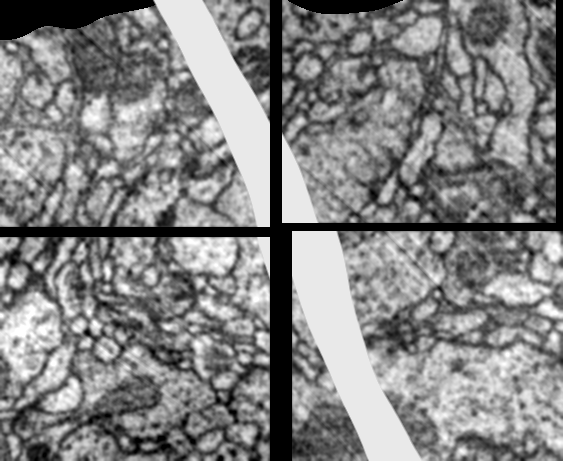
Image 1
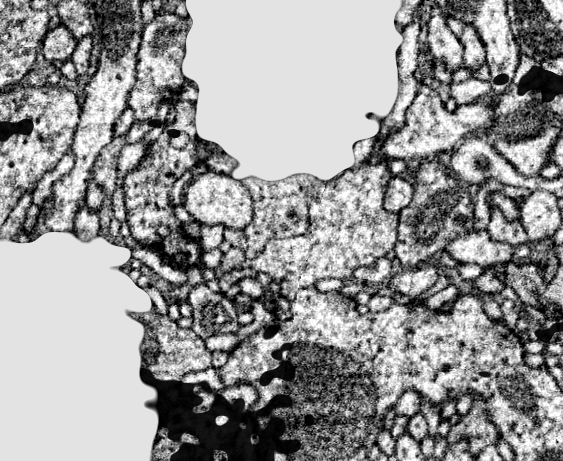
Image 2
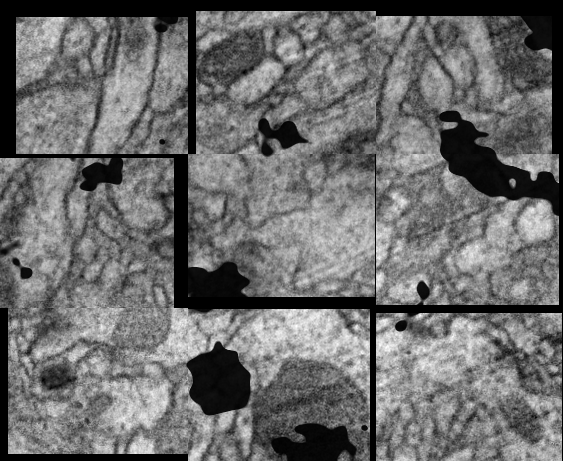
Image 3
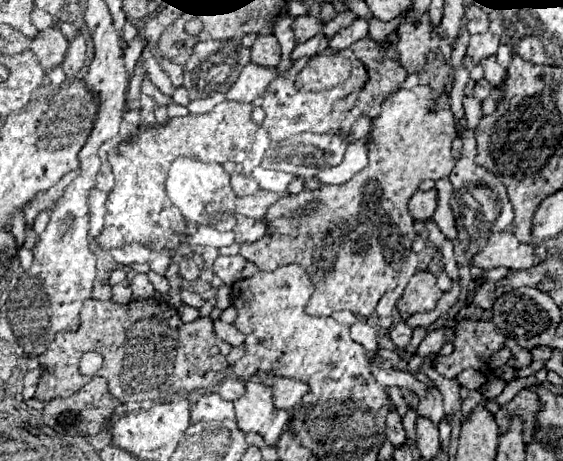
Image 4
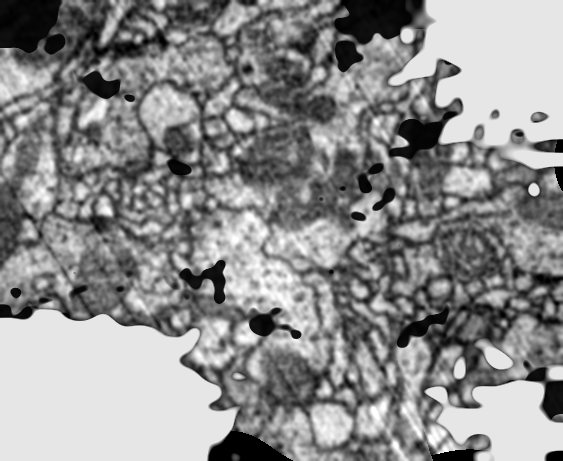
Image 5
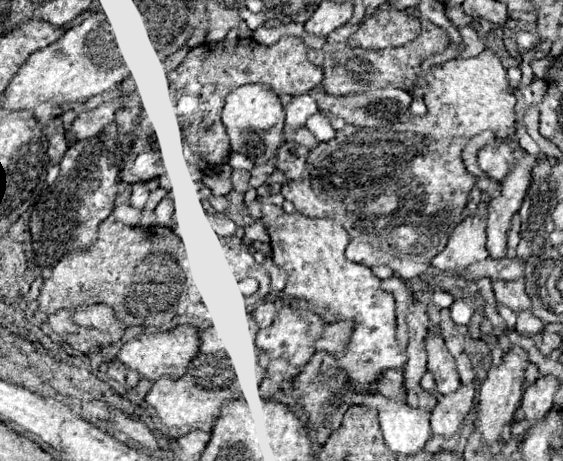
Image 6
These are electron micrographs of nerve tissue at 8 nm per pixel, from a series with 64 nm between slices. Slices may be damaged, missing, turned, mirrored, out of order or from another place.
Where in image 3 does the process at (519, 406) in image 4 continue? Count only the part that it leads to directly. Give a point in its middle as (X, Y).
(481, 430)

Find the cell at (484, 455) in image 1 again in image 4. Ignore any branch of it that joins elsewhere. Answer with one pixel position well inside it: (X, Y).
(432, 405)

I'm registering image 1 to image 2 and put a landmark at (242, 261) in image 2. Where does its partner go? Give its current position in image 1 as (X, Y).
(231, 302)

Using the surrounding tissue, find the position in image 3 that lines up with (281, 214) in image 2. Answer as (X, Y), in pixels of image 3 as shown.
(282, 188)

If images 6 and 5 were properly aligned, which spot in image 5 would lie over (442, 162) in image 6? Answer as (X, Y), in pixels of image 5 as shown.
(338, 127)

